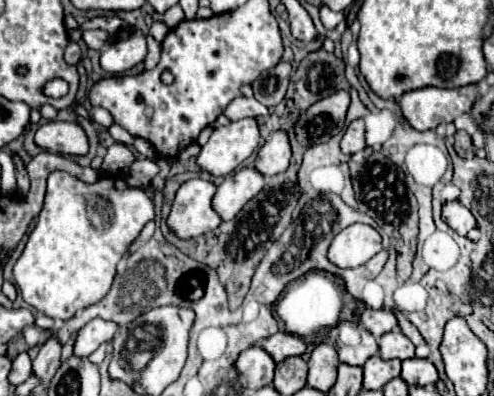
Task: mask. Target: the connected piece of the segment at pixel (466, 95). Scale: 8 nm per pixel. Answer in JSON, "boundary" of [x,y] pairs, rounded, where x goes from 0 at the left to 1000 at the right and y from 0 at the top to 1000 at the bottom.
{"boundary":[[[941,215],[933,225],[860,220],[820,235],[808,270],[836,326],[868,331],[889,311],[913,311],[921,295],[945,285],[962,260],[962,235],[966,215]]]}

